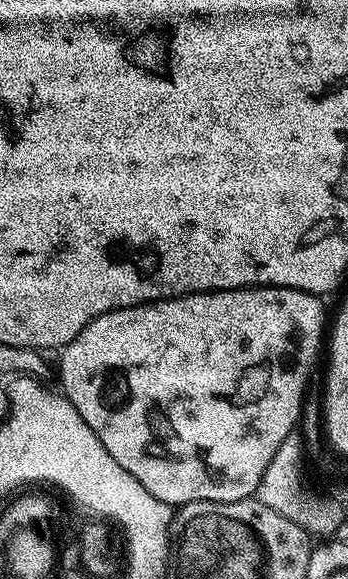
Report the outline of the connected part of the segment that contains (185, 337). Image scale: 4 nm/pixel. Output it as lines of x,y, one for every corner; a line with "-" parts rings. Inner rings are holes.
256,285
249,289
218,289
212,293
188,293
186,297
168,297
165,301
148,301
145,305
134,305
128,309
118,309
117,311
109,311
105,315
95,317
88,325
83,328
81,335
77,335
77,339
73,339
64,345
59,357
59,381
62,392
68,401
73,403
73,407
77,407
77,411
81,415
81,419
85,419
85,423
89,423
89,427
93,427
93,431
97,435
97,439
101,439
101,447
105,447
105,451
109,451
109,455
113,455
113,459
122,469
129,471
129,475
133,475
133,479
137,479
137,483
141,483
141,487
145,487
145,491
149,491
149,495
153,495
157,499
161,499
166,505
178,507
180,505
188,505
194,501
240,501
246,497
252,496
256,492
258,484
265,475
266,468
276,455
277,449
284,443
287,436
294,434
297,427
295,424
299,421
299,416
303,413
303,392
307,389
307,380
311,377
311,368
315,365
315,356
319,353
319,344
325,341
325,325
323,329
323,305
318,296
314,293
306,293
300,289
286,289
285,287
277,287
276,285

